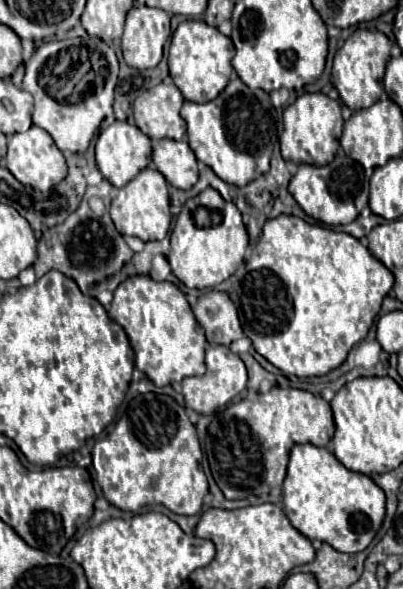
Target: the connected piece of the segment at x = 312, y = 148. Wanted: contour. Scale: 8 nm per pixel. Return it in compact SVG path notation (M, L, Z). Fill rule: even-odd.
M304 93L284 111L284 133L280 135L280 151L284 161L328 165L340 147L342 127L344 119L336 101L332 101L324 93Z

